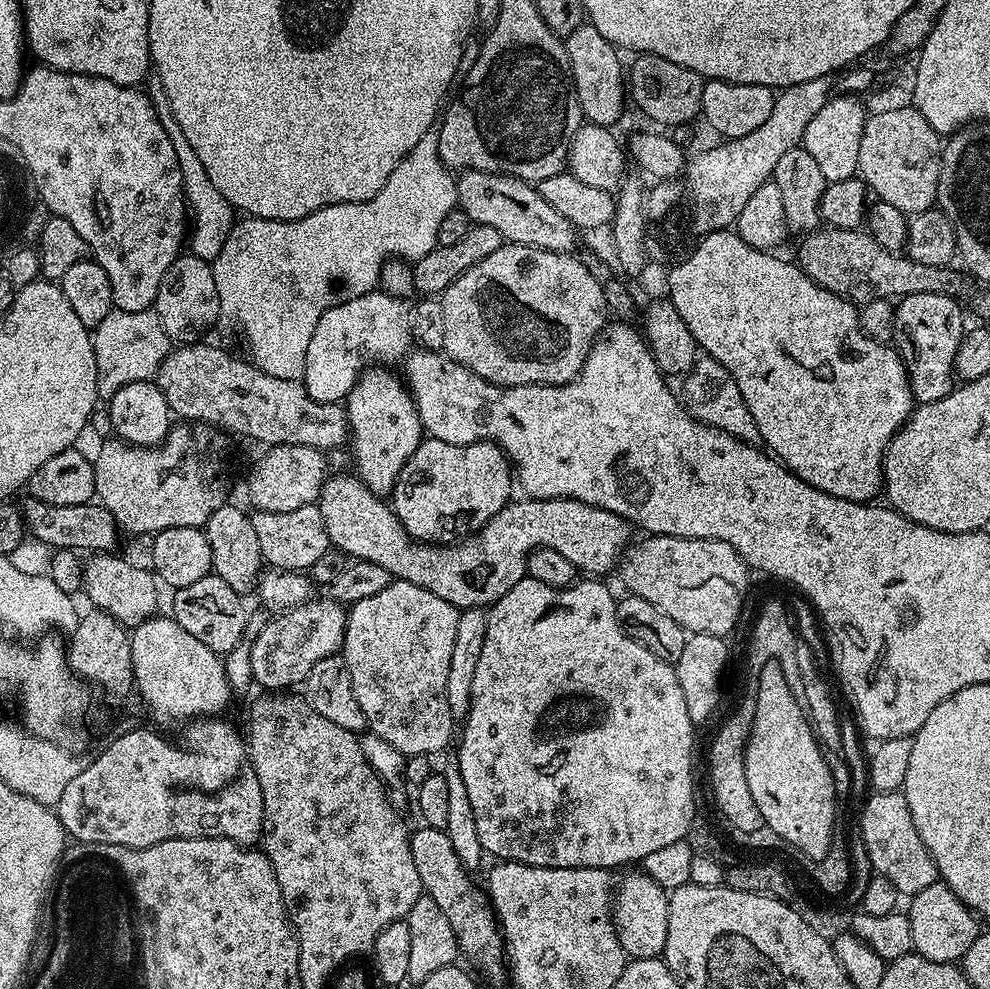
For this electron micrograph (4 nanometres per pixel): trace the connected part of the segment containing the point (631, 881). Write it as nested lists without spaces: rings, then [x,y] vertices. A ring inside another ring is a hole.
[[[637,870],[618,880],[610,900],[610,915],[616,924],[618,942],[625,957],[633,960],[654,960],[663,957],[666,922],[670,922],[668,897],[666,889],[654,882],[654,878],[650,878],[643,870]]]

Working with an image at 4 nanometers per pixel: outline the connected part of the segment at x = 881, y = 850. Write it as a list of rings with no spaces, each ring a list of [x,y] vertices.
[[[903,791],[898,792],[872,792],[869,800],[865,802],[860,812],[860,840],[864,843],[864,852],[872,863],[871,871],[877,876],[887,880],[899,890],[901,897],[911,898],[917,896],[926,886],[937,883],[934,858],[930,858],[930,850],[918,838],[918,829],[914,827],[914,818],[910,818],[910,806],[906,802]]]

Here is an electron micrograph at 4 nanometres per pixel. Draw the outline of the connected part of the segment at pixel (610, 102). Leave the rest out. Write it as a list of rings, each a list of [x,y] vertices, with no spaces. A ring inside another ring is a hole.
[[[585,22],[582,26],[578,26],[578,30],[574,30],[566,37],[564,49],[570,58],[572,81],[578,94],[581,117],[590,124],[615,125],[615,120],[624,112],[624,100],[626,104],[626,68],[625,65],[624,68],[620,65],[621,53],[616,45],[611,44],[606,38],[602,38],[602,34],[598,34],[598,30],[593,24]]]

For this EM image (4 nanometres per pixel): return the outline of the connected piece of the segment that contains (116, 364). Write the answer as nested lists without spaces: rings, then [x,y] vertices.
[[[113,310],[92,332],[94,358],[98,366],[97,397],[107,402],[130,382],[152,380],[170,351],[170,341],[155,310],[121,312]]]

